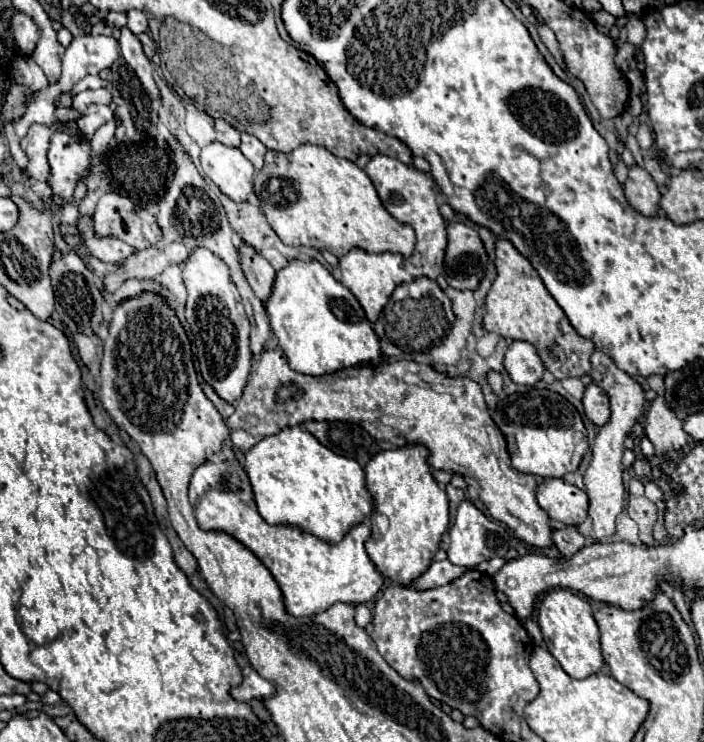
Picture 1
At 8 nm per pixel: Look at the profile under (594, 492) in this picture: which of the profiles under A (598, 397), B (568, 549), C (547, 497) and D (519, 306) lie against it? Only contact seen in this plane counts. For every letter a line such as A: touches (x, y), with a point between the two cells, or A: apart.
A: touches (609, 402)
B: touches (580, 531)
C: touches (587, 508)
D: touches (589, 361)

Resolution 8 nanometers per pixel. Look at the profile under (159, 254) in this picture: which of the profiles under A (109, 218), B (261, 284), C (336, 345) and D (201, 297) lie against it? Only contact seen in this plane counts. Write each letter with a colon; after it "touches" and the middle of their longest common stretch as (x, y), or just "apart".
A: touches (159, 234)
B: touches (246, 278)
C: touches (267, 319)
D: touches (232, 282)

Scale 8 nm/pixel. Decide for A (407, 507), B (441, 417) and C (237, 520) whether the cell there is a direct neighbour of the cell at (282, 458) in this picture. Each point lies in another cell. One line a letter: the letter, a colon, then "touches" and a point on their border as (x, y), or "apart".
A: touches (368, 490)
B: touches (280, 431)
C: touches (305, 530)

